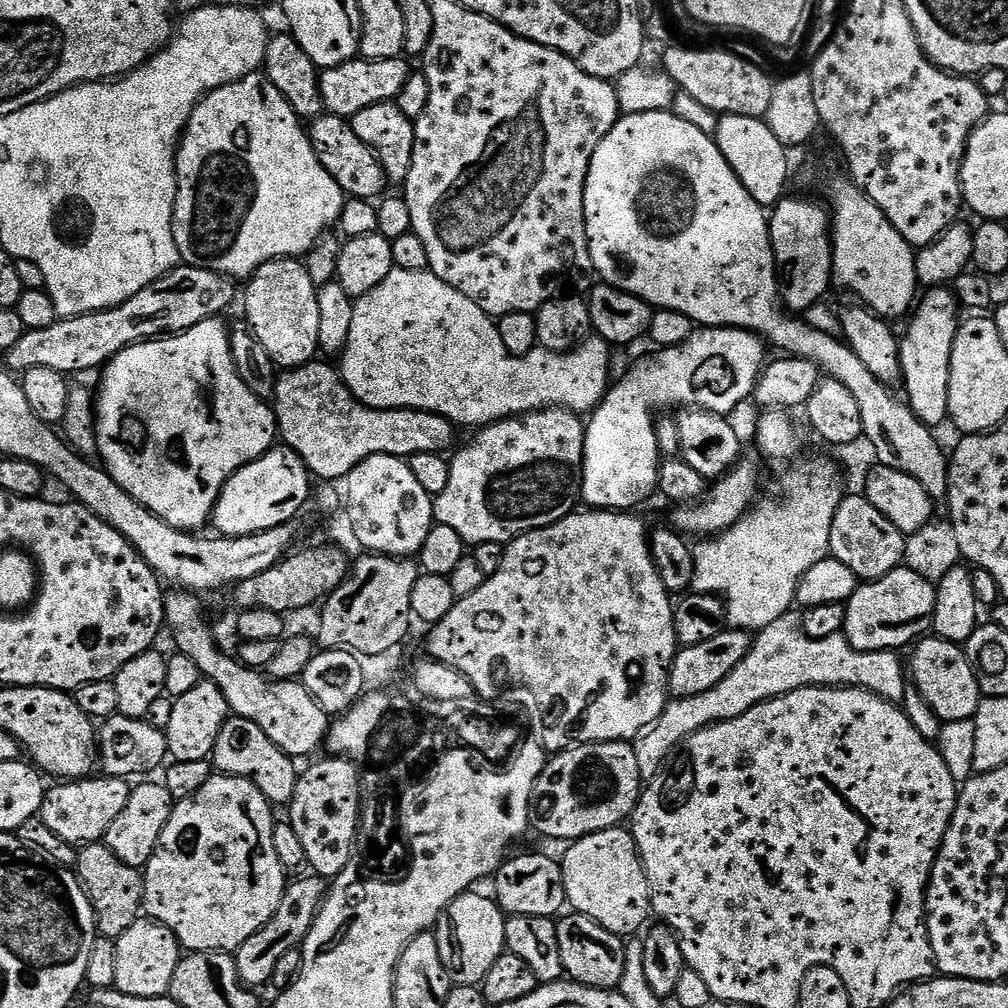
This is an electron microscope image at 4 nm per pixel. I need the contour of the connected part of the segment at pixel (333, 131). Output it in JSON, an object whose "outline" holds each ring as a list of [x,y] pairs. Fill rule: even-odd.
{"outline":[[[331,114],[316,117],[310,124],[310,139],[314,154],[318,162],[322,162],[326,174],[330,174],[330,178],[334,178],[334,182],[338,182],[338,186],[349,197],[375,201],[385,191],[383,188],[384,184],[386,185],[386,177],[384,168],[380,165],[380,159],[376,157],[375,152],[370,150],[370,146],[366,146],[366,142],[362,142],[362,138],[358,138],[358,134],[354,134],[351,123],[345,117]]]}

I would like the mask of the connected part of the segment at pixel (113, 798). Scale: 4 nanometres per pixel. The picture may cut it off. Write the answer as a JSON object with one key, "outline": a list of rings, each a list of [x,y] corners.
{"outline":[[[96,774],[83,780],[57,783],[57,788],[49,787],[44,793],[44,804],[39,810],[40,819],[62,838],[62,842],[73,846],[95,844],[108,835],[111,823],[126,806],[132,788],[127,779],[107,774]]]}

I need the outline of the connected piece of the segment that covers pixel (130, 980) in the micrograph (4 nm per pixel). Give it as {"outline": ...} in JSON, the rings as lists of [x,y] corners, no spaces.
{"outline":[[[135,920],[116,940],[118,971],[116,989],[122,994],[134,994],[138,998],[154,998],[168,995],[174,970],[182,958],[182,949],[176,935],[156,920]]]}

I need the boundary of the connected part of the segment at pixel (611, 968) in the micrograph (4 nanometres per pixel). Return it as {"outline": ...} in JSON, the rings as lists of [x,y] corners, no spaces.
{"outline":[[[561,915],[556,920],[558,948],[562,950],[562,964],[567,979],[577,984],[584,984],[587,988],[619,989],[628,957],[625,937],[610,934],[606,926],[598,926],[598,922],[585,916],[567,915]]]}

